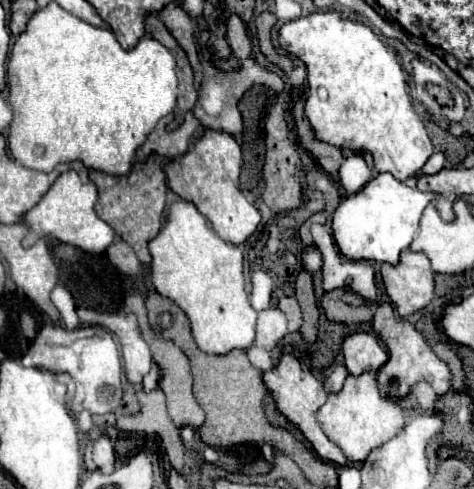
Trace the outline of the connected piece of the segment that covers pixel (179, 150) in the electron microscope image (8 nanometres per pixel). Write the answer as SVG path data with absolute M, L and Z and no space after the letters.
M188 112L184 122L176 130L170 128L170 116L162 118L156 126L160 126L160 130L150 132L148 138L146 138L146 144L136 150L136 158L140 162L144 162L152 153L167 156L168 159L177 158L185 154L188 151L190 136L200 126L200 122L194 118L192 112Z

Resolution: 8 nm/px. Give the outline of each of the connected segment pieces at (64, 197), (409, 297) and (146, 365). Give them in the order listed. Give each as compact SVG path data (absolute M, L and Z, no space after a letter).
M68 170L62 172L52 184L52 188L42 196L42 200L30 212L26 212L24 222L36 236L40 234L54 236L60 242L72 244L84 252L102 254L112 244L114 230L96 216L94 204L96 204L96 186L92 182L82 184L78 174L74 170Z
M404 250L396 266L380 268L386 294L402 318L426 308L434 300L434 272L424 252Z
M112 314L112 316L100 316L100 326L110 330L118 336L124 352L124 374L130 384L140 386L144 374L148 374L152 364L152 354L148 350L148 344L142 340L136 316L128 314Z

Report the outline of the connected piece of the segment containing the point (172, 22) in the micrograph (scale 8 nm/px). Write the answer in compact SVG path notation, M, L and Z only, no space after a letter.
M170 2L168 6L164 6L158 14L158 18L164 22L164 26L170 30L170 34L176 38L176 42L182 46L182 50L186 52L190 66L194 70L194 80L196 80L196 88L202 80L202 66L198 62L198 54L196 54L196 46L192 40L192 32L194 32L194 24L192 18L174 2Z

